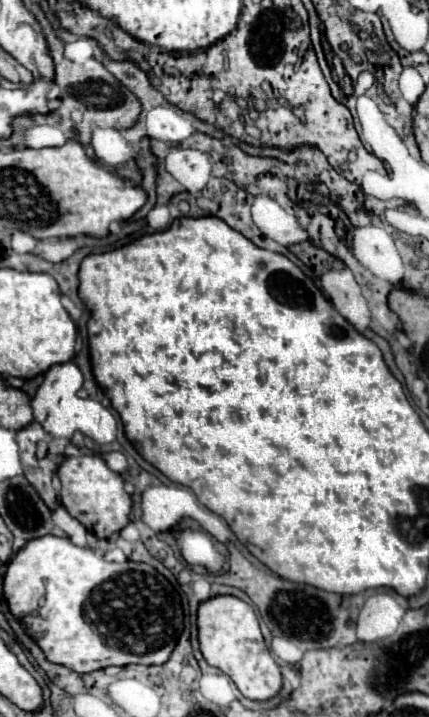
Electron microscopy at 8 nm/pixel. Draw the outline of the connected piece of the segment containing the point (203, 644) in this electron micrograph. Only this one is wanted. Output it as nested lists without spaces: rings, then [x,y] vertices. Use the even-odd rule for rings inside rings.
[[[216,596],[198,608],[198,640],[202,656],[210,666],[228,674],[242,696],[250,700],[270,700],[282,690],[282,672],[266,648],[258,618],[250,604],[234,596]]]

